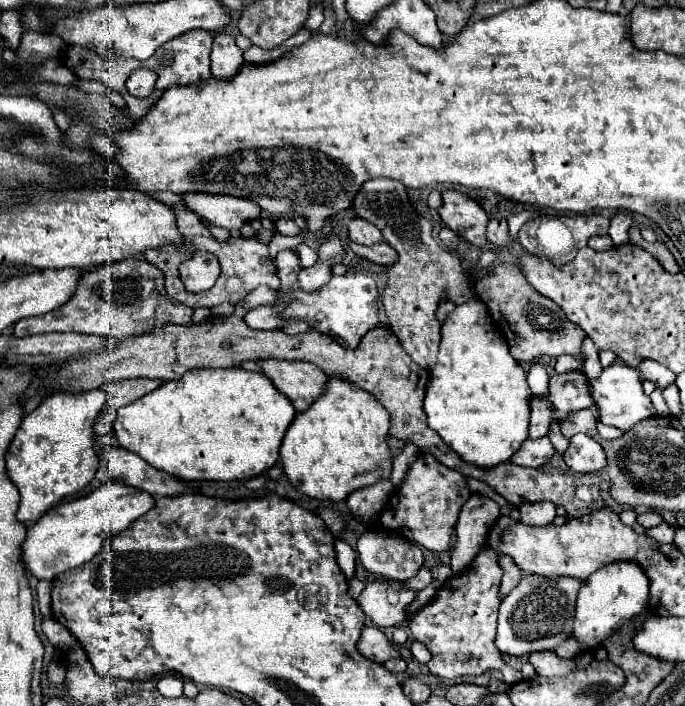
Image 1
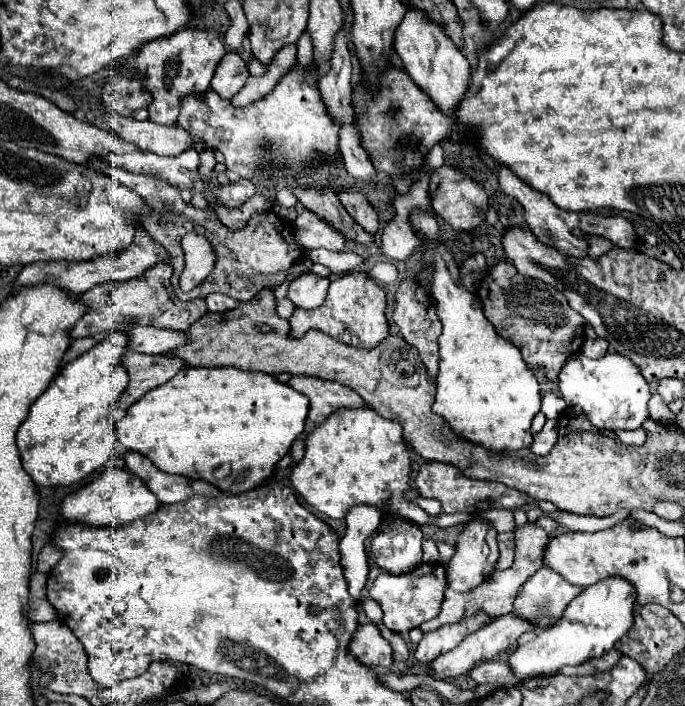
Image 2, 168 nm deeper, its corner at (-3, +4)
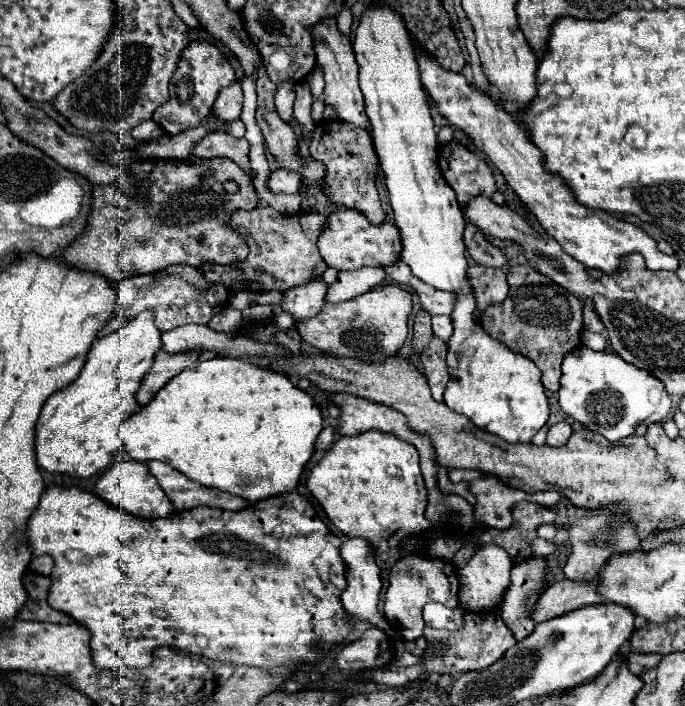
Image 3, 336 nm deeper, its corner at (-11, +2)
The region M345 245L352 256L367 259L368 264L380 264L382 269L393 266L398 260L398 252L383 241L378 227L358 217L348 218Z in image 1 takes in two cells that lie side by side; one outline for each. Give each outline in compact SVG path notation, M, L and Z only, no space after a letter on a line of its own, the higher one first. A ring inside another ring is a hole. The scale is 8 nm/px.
M358 217L348 218L347 237L359 246L374 246L383 241L378 227Z
M348 237L345 239L345 245L348 252L352 256L358 256L360 258L367 259L368 264L374 262L374 264L380 264L382 269L386 269L389 266L393 266L398 260L398 252L394 250L393 246L385 241L380 242L374 246L359 246L354 244Z

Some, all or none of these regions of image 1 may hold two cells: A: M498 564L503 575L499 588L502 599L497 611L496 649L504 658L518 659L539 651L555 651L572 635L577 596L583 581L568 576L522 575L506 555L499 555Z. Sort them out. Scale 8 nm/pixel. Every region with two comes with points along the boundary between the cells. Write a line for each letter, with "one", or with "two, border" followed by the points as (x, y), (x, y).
A: two, border (523, 575), (513, 587), (502, 598)

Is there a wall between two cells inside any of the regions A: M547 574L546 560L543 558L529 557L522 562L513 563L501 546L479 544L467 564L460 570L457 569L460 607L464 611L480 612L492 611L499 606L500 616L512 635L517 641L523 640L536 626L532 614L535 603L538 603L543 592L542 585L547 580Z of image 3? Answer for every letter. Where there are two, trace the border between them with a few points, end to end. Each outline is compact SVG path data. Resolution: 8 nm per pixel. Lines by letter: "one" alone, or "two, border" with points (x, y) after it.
A: two, border (514, 563), (509, 572), (509, 583), (499, 606)

